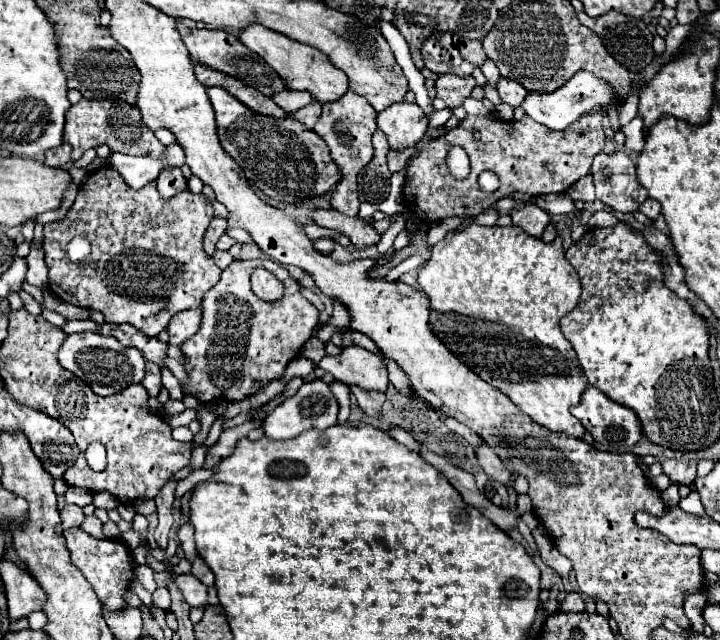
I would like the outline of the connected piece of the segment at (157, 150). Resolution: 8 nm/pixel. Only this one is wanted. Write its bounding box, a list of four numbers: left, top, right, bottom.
[64,99,166,161]

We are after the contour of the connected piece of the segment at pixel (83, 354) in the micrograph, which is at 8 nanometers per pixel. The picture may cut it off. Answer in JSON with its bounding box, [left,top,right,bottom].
[58,333,144,397]

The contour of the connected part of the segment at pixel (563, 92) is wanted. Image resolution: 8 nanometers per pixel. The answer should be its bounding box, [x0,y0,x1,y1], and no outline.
[522,71,622,129]

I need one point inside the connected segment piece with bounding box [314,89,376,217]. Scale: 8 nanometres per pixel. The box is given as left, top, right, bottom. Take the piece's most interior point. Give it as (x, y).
(346, 125)

